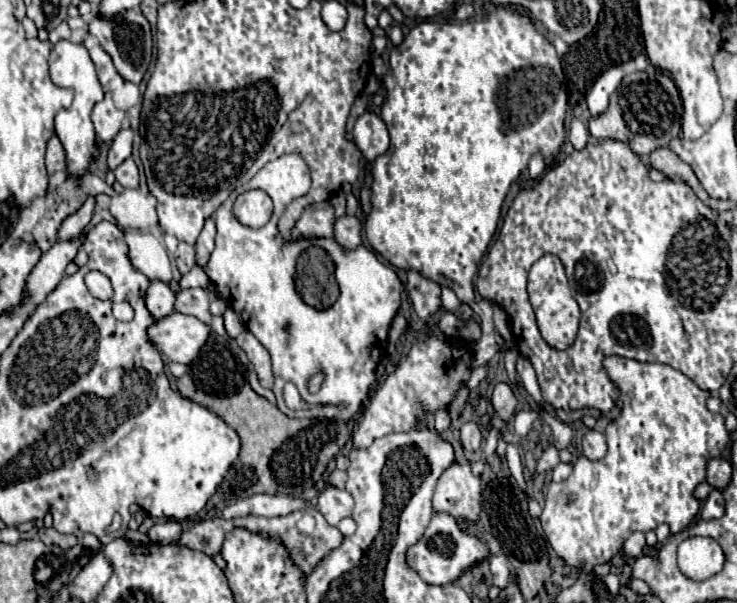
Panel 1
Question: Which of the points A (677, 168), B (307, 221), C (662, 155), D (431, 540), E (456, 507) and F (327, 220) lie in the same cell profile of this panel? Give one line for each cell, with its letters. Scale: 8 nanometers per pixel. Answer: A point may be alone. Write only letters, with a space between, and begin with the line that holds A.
A C
B F
D
E

